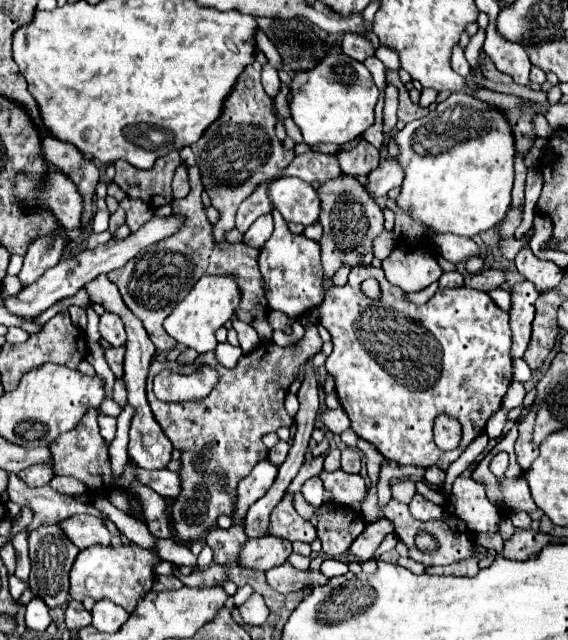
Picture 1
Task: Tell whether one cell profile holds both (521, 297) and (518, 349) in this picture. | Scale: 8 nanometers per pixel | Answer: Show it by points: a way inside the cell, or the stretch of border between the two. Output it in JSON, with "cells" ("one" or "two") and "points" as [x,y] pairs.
{"cells":"one","points":[[518,338]]}

